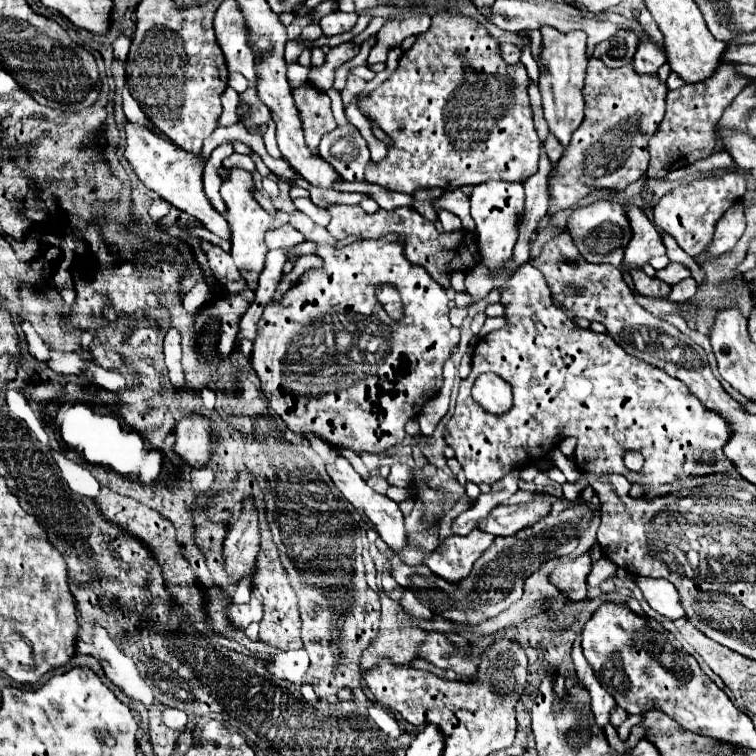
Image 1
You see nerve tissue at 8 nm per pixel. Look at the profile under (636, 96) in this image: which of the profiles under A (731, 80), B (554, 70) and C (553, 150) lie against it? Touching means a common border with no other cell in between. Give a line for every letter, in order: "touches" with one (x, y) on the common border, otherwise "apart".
A: touches (654, 131)
B: touches (584, 104)
C: touches (560, 157)

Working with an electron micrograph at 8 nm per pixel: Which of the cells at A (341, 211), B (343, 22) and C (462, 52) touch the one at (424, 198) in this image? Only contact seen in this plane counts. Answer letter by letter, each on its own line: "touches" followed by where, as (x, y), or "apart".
A: touches (422, 214)
B: apart
C: touches (428, 187)

